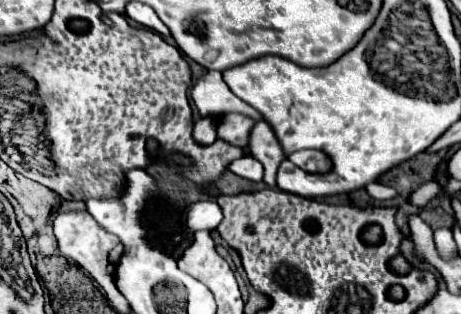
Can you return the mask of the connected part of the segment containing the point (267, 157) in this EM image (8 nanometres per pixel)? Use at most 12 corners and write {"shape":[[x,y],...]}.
{"shape":[[268,123],[254,125],[248,153],[264,165],[276,187],[286,155]]}

